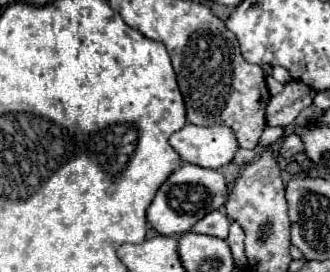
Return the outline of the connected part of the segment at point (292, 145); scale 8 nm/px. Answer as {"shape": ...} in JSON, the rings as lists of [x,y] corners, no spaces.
{"shape":[[[287,133],[285,139],[283,139],[283,143],[281,143],[281,147],[279,147],[279,155],[285,157],[285,159],[289,159],[289,157],[301,153],[301,151],[303,151],[301,137],[297,133]]]}

